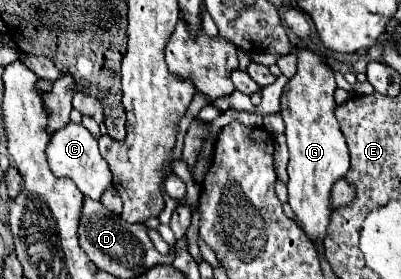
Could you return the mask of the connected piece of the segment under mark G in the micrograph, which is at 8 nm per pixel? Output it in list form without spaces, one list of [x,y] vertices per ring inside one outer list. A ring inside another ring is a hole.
[[[302,50],[298,54],[298,72],[286,84],[282,94],[282,116],[286,124],[286,138],[290,150],[288,204],[296,214],[296,224],[302,228],[302,232],[316,248],[324,242],[330,218],[334,214],[330,200],[332,186],[350,170],[348,146],[334,116],[334,90],[336,80],[332,70],[326,64],[322,64],[322,60],[314,52]]]

